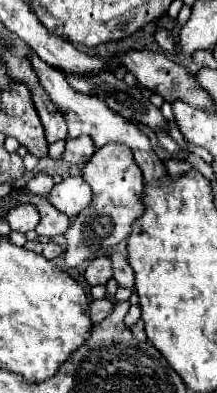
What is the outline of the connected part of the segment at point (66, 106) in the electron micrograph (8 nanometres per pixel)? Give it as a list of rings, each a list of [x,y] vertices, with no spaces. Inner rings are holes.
[[[37,55],[31,57],[31,63],[33,63],[33,67],[35,67],[37,75],[39,75],[39,81],[41,81],[43,89],[49,93],[51,101],[63,111],[63,115],[67,119],[67,127],[69,127],[69,139],[75,139],[75,137],[81,137],[81,135],[89,135],[97,147],[103,147],[103,145],[113,143],[113,141],[115,143],[125,143],[127,147],[131,147],[131,151],[135,155],[135,161],[143,169],[143,177],[145,177],[145,183],[147,185],[153,183],[153,181],[161,181],[161,177],[167,177],[167,169],[157,159],[155,151],[151,149],[147,135],[143,135],[129,119],[121,117],[115,111],[111,111],[101,99],[87,97],[87,95],[71,89],[69,83],[65,81],[65,77],[59,71],[55,71],[53,67],[47,67],[47,63],[43,63]]]

